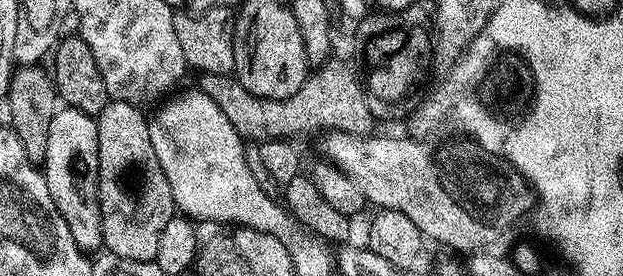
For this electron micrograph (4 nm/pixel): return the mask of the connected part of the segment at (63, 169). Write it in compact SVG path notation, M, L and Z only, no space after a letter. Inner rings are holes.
M69 108L59 109L48 127L48 152L44 163L44 173L48 192L52 192L52 200L60 216L64 216L64 224L68 224L68 232L72 232L72 240L76 240L76 244L84 252L101 251L103 244L102 217L98 199L98 123L95 115Z

